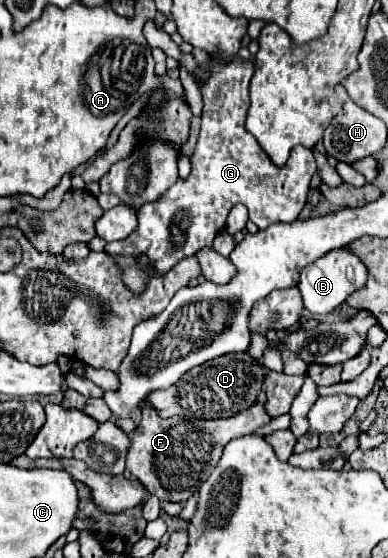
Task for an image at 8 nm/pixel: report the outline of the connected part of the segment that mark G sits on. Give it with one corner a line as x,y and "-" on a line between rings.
146,21
144,37
152,47
160,47
168,57
178,59
190,71
202,93
204,109
200,137
192,153
190,177
178,179
160,199
142,205
138,209
138,227
132,237
108,243
104,249
120,263
120,267
124,267
124,283
134,293
144,291
148,277
146,271
136,265
136,259
142,253
150,257
150,263
160,273
166,273
180,259
194,255
202,247
210,247
216,233
224,229
226,215
236,203
248,207
250,221
254,221
260,229
266,229
276,221
296,221
306,203
306,191
316,171
316,159
310,149
296,145
286,165
278,167
270,161
258,141
246,131
246,103
250,103
248,83
254,73
252,59
244,61
236,55
232,61
228,61
228,65
216,65
216,61
210,61
208,75
204,81
200,81
196,77
200,63
194,59
194,55
182,53
168,33
156,29
154,21

